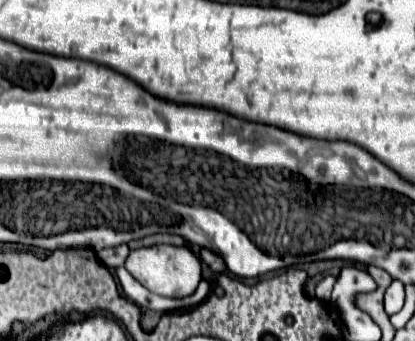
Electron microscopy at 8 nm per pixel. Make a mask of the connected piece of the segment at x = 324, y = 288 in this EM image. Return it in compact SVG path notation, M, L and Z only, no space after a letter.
M332 275L324 277L324 279L318 283L318 287L316 287L316 297L320 297L322 301L328 301L328 299L330 299L330 293L332 293L332 287L334 287L334 283L336 283L336 279L334 279Z

